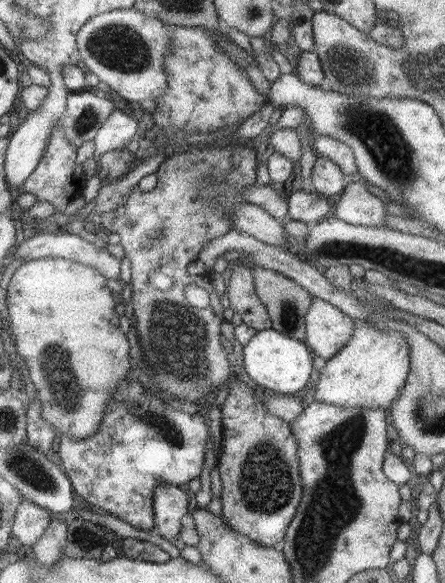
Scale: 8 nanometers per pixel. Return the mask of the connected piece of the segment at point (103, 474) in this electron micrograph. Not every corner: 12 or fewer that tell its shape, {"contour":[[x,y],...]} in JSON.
{"contour":[[120,380],[55,461],[91,507],[154,526],[200,476],[208,422]]}

